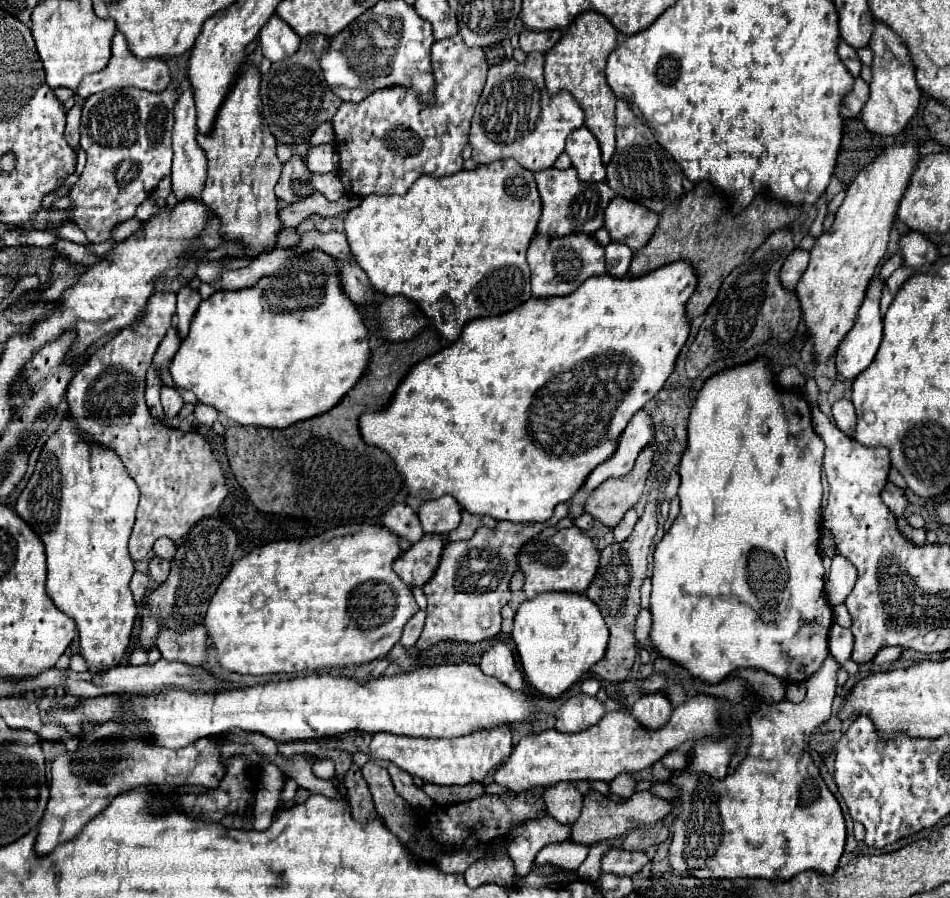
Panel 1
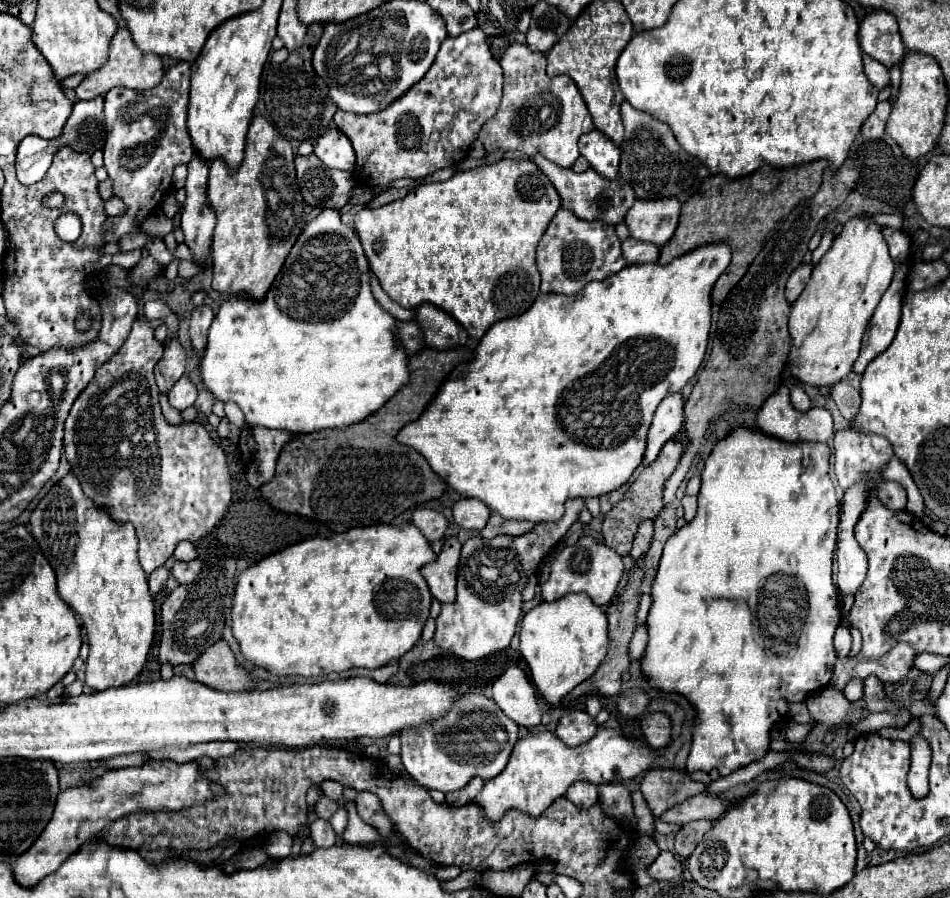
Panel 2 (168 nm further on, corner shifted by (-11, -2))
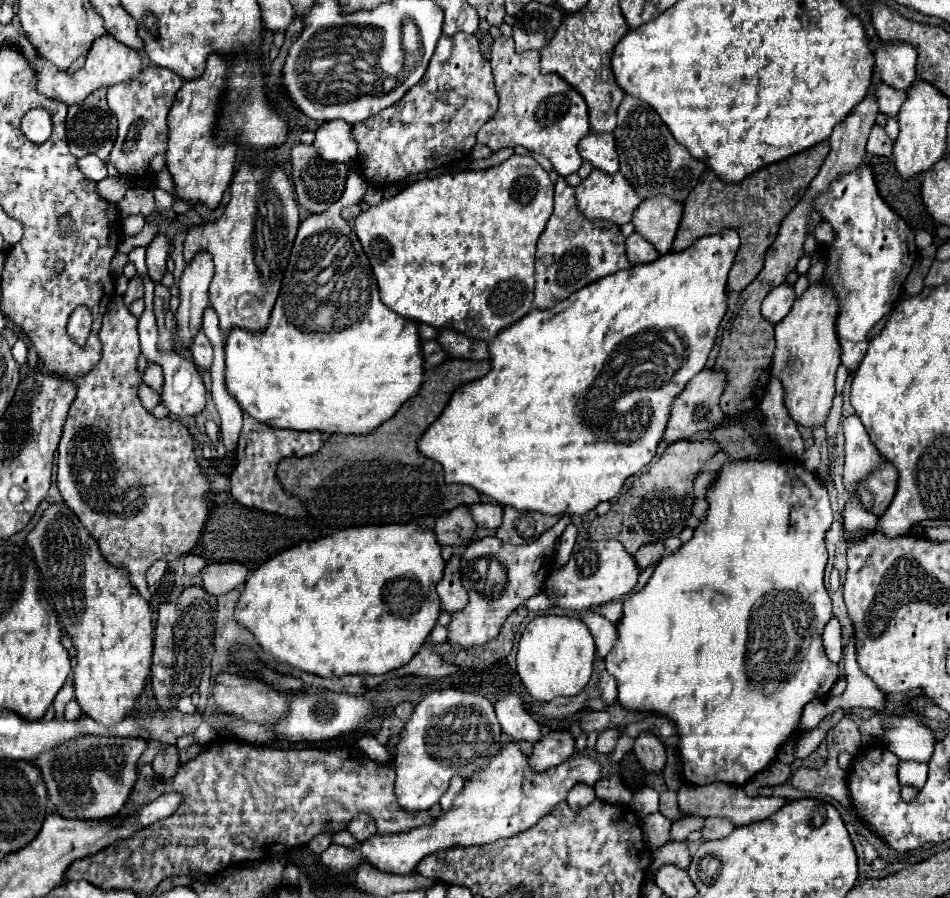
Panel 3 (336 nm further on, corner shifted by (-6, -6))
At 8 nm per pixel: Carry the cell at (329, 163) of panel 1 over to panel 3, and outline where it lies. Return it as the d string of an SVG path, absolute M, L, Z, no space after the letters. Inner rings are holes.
M330 120L324 122L316 130L314 148L324 160L330 162L346 162L352 164L358 152L356 140L352 138L352 124L344 120Z

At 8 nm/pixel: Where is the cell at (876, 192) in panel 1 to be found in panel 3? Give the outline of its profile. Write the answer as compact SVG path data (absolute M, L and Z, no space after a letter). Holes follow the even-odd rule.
M812 284L802 298L798 298L790 310L790 314L776 324L776 350L772 356L772 374L778 376L778 380L784 386L784 404L792 420L804 428L816 428L826 424L826 418L832 408L834 398L834 378L836 368L840 364L840 348L834 332L834 312L838 312L838 304L834 304L834 296L830 296L830 288L822 284Z

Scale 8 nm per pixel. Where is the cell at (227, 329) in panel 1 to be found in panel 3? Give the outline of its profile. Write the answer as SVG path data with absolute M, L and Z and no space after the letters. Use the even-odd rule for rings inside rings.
M352 170L346 184L348 184L348 188L346 188L342 200L338 200L338 204L332 204L328 210L324 210L320 214L310 214L306 220L300 222L300 228L298 228L298 234L294 240L294 248L292 248L292 256L290 256L290 268L284 274L282 292L276 300L276 306L272 310L272 318L270 318L266 332L260 332L258 336L254 336L250 332L242 332L242 330L234 328L230 332L230 336L226 338L226 388L228 388L228 392L238 398L242 408L252 418L256 418L258 422L270 424L272 428L318 430L326 436L330 436L330 434L370 434L382 422L390 420L406 400L410 400L412 396L418 394L418 390L422 386L424 358L422 358L422 340L418 336L418 324L410 318L404 318L404 316L392 312L388 306L382 304L382 300L378 296L378 284L376 284L374 272L372 272L370 262L360 246L360 240L358 240L356 232L350 228L350 224L340 216L344 206L348 206L348 204L354 206L360 202L362 194L366 190L366 180L358 172Z

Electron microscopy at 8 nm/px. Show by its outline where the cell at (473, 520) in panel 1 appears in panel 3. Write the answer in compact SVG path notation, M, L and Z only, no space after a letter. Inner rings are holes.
M506 506L504 522L496 530L496 538L500 538L502 542L522 546L540 538L540 534L550 530L558 520L560 516L546 516L540 512L526 512L526 510L516 510L512 506Z

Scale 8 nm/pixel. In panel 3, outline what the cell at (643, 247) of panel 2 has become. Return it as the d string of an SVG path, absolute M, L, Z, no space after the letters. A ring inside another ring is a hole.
M636 232L626 238L626 254L632 264L648 264L648 262L658 260L660 256L658 250Z

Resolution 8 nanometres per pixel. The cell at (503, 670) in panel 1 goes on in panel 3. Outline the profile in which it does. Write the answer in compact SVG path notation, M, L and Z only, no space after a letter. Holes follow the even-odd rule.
M510 692L496 702L496 716L502 732L508 734L512 742L538 742L542 738L540 724L526 712L518 692Z

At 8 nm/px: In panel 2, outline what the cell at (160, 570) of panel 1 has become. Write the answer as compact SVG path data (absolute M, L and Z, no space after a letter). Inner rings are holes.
M193 560L193 562L175 562L173 568L171 568L171 574L173 574L173 578L179 584L189 584L191 580L197 578L201 566L203 566L203 562L199 562L199 560Z

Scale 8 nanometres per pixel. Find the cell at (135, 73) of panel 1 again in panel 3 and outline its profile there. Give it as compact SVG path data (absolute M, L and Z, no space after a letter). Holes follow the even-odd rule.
M108 34L106 36L100 36L94 40L90 52L88 52L88 58L86 58L86 64L74 72L74 74L68 74L64 70L58 70L52 62L44 60L44 58L38 58L36 62L30 62L28 64L32 66L32 72L36 76L36 86L38 86L38 92L42 92L44 96L48 98L54 98L54 100L60 100L64 104L80 104L90 92L102 88L102 86L114 86L122 80L130 80L134 78L140 70L142 70L142 62L140 62L140 56L138 52L134 52L132 48L126 48L122 42L110 38Z

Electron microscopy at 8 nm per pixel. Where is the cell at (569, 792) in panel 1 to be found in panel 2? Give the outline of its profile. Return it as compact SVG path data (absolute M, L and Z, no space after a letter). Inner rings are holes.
M575 782L569 786L565 798L573 802L577 808L591 808L597 804L597 786L591 782Z

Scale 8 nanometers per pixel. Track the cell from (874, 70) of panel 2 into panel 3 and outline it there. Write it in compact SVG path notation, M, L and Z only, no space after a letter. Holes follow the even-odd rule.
M878 84L878 88L876 88L876 98L878 98L880 112L886 114L886 116L894 116L894 118L896 118L898 112L900 112L902 102L906 100L906 94L900 92L900 90L890 88L888 84Z

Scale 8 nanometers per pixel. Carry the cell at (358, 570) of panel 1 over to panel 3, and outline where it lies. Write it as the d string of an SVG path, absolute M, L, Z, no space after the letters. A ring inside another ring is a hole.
M386 524L386 526L350 526L336 530L330 536L324 536L314 542L302 542L290 550L280 552L272 560L264 562L258 570L254 570L248 580L246 588L242 590L242 596L236 604L236 620L244 624L260 642L264 650L268 650L276 660L286 662L294 668L300 668L310 674L318 674L322 678L338 678L344 674L386 674L390 670L396 670L404 664L408 664L418 650L424 646L428 634L436 626L436 620L442 612L440 598L436 594L436 584L442 580L446 560L442 558L442 548L434 536L434 530L422 528L418 524Z

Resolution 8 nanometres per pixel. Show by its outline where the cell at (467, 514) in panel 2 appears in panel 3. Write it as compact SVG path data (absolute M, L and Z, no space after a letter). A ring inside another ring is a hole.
M492 502L470 506L470 512L472 512L476 524L482 528L494 528L494 530L502 524L502 510L504 508L500 504L492 504Z

